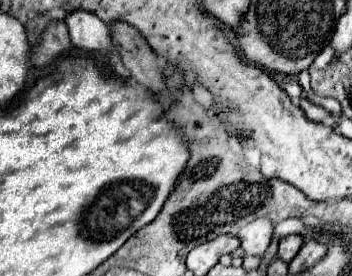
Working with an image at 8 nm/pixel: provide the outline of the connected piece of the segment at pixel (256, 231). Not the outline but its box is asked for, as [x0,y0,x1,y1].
[237,220,273,258]

